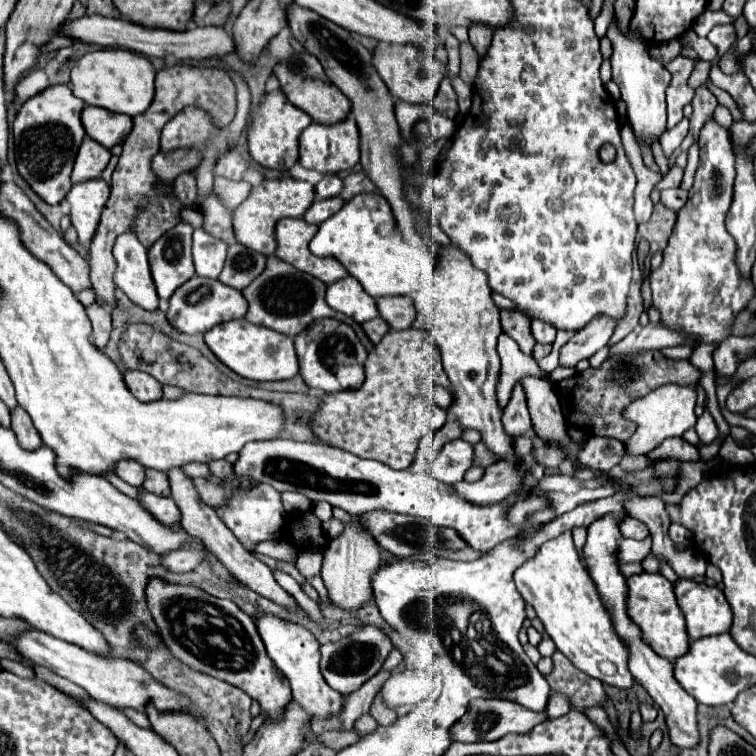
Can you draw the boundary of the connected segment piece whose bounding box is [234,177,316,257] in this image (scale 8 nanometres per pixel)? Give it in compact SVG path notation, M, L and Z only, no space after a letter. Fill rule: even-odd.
M282 177L282 179L264 179L260 185L252 187L250 195L246 197L244 203L240 203L234 209L234 231L236 231L236 239L252 249L258 251L262 255L274 255L276 251L276 241L272 237L272 229L278 223L278 219L282 217L302 217L308 209L310 203L314 201L316 193L314 193L314 185L310 185L308 181L298 181L292 177Z

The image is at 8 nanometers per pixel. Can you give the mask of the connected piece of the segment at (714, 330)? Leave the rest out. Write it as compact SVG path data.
M710 117L700 131L700 165L690 189L688 203L678 211L678 221L664 249L660 269L650 275L652 301L670 329L682 329L702 343L724 341L736 313L754 297L752 281L744 281L734 265L734 239L724 227L732 203L736 157L730 147L730 131Z

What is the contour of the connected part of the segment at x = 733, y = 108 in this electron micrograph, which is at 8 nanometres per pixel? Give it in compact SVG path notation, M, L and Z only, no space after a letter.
M708 78L706 82L708 83L708 87L710 87L710 91L712 91L716 96L718 103L724 105L730 110L733 120L741 120L743 118L743 114L733 98L726 91L713 85L710 78Z

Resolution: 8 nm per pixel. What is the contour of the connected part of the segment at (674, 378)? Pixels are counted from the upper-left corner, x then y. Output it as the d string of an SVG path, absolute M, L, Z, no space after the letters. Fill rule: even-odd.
M642 351L638 355L618 355L612 359L606 359L598 369L590 367L582 373L576 373L570 379L562 379L556 385L556 395L562 405L564 419L590 433L590 435L602 435L602 437L616 437L620 441L628 441L636 425L622 419L620 411L632 403L634 399L640 399L654 391L660 385L676 383L682 387L694 387L700 383L702 371L694 367L688 359L668 359L662 351Z

